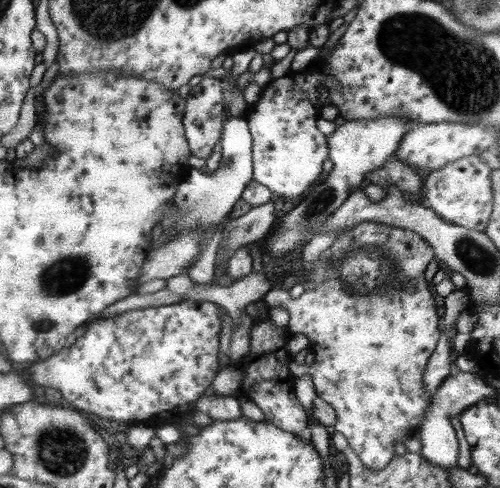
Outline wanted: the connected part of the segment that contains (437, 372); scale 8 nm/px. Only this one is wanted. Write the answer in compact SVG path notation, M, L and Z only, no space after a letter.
M442 332L434 352L428 358L422 374L422 382L424 382L423 390L430 396L434 395L439 390L442 381L450 376L450 348L454 348L453 340L454 337L448 339L446 333Z

